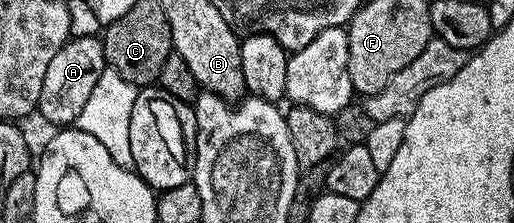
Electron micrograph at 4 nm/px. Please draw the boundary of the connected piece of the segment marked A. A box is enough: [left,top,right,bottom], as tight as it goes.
[38,35,105,126]

